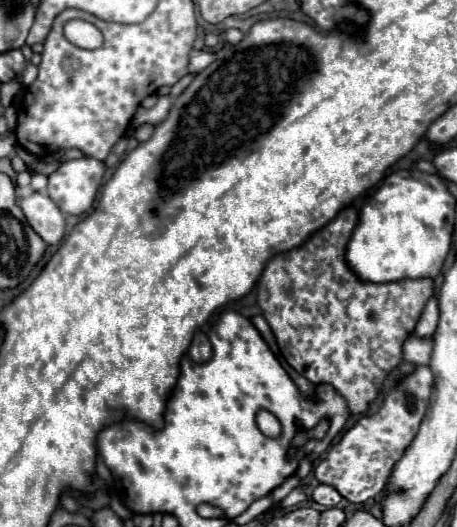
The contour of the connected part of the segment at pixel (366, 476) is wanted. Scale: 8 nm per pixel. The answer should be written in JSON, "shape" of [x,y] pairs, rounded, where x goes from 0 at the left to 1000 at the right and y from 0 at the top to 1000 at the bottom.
{"shape":[[[917,694],[904,710],[882,717],[847,751],[834,778],[816,789],[794,789],[768,816],[759,816],[742,843],[724,846],[716,869],[689,888],[689,907],[702,918],[729,922],[764,953],[799,953],[821,945],[851,915],[860,884],[877,873],[912,827],[912,812],[930,789],[943,751],[947,710],[939,694]]]}

